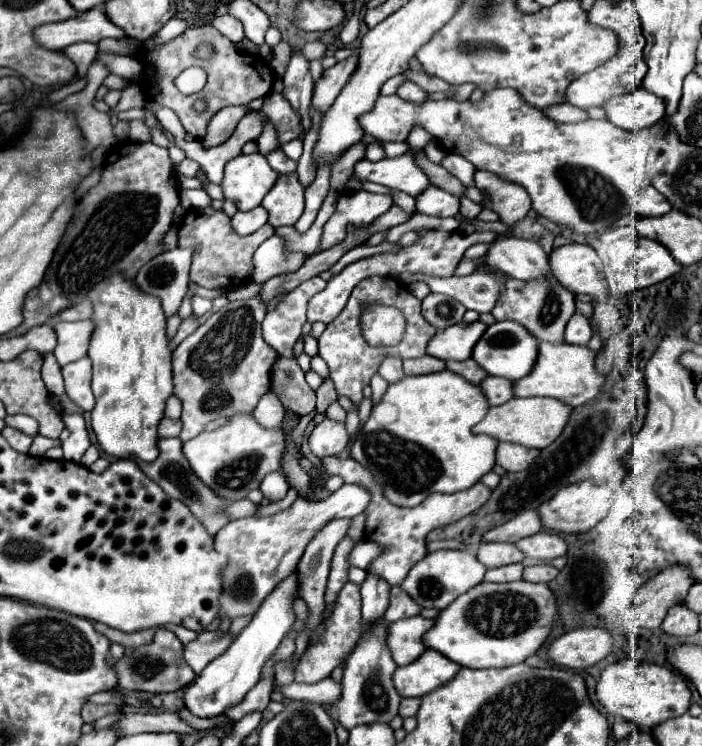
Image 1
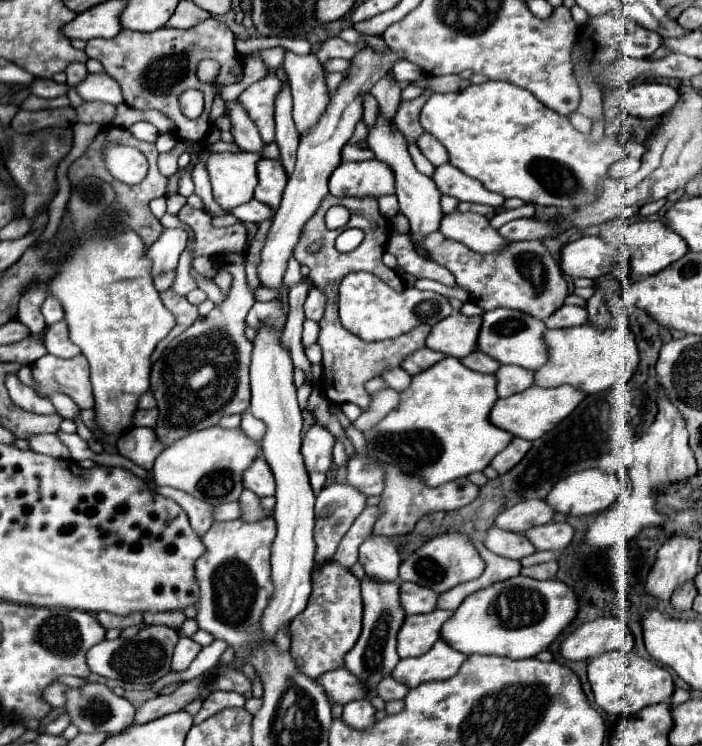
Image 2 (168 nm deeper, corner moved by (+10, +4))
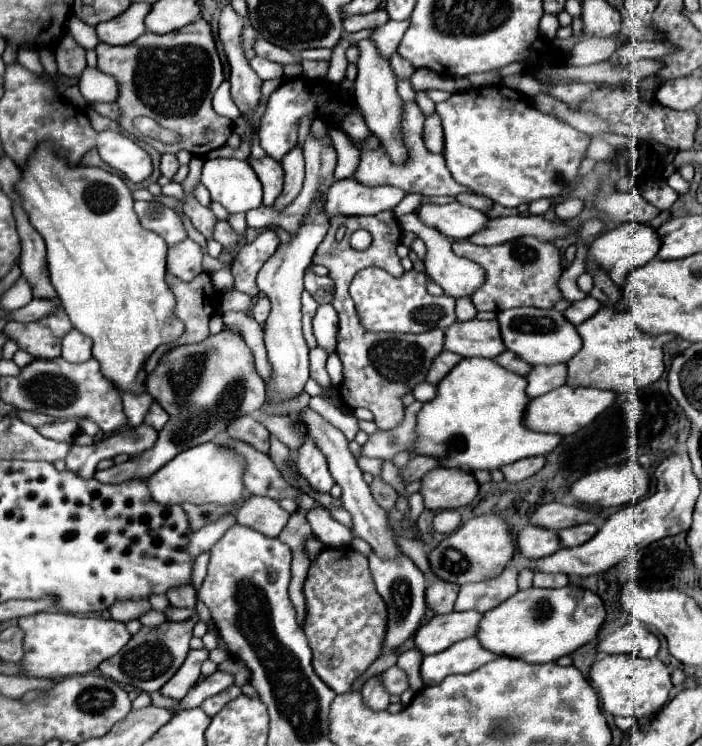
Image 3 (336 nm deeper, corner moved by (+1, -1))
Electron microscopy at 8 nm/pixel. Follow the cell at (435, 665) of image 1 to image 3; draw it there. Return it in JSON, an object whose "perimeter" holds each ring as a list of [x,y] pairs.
{"perimeter":[[[477,638],[459,640],[459,644],[435,656],[425,656],[421,664],[421,678],[425,686],[433,686],[439,684],[449,674],[469,674],[493,658],[497,656],[481,648]]]}

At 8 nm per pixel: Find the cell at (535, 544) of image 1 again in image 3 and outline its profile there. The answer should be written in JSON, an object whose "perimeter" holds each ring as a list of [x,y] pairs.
{"perimeter":[[[585,522],[585,524],[571,526],[571,528],[563,528],[557,534],[559,534],[563,548],[573,548],[573,546],[585,544],[591,536],[595,536],[595,532],[597,532],[597,526],[591,522]]]}

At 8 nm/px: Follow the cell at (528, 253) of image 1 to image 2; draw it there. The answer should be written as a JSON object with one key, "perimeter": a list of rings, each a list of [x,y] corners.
{"perimeter":[[[444,213],[440,221],[440,233],[446,239],[460,241],[478,253],[496,253],[508,243],[498,235],[496,229],[490,227],[488,217],[478,213]]]}

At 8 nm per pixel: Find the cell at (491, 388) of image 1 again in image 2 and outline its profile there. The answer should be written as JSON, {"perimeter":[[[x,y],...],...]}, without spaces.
{"perimeter":[[[502,365],[496,371],[496,377],[498,377],[498,395],[500,397],[516,395],[534,385],[534,371],[516,367],[516,365]]]}

